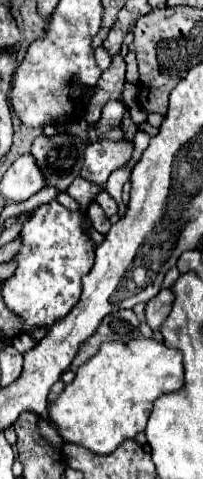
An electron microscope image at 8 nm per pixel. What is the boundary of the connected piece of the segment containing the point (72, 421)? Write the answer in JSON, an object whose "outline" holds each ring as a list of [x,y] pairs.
{"outline":[[[136,338],[128,344],[124,342],[108,342],[102,344],[100,350],[78,368],[72,384],[64,388],[64,392],[50,402],[48,412],[52,422],[58,426],[64,442],[80,444],[94,454],[110,454],[124,440],[134,438],[138,432],[146,428],[148,416],[152,412],[152,402],[168,392],[176,392],[184,388],[184,368],[182,354],[174,348],[168,348],[164,342],[156,342],[152,338]]]}

